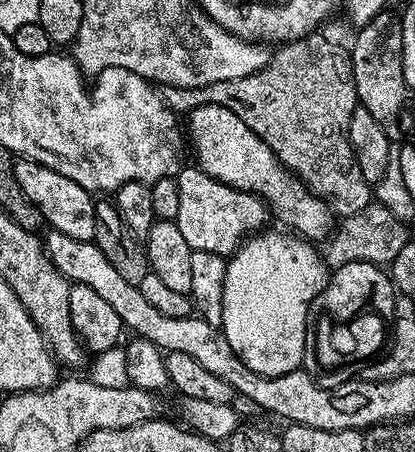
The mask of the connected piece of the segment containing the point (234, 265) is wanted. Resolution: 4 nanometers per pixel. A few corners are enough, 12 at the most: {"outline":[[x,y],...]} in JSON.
{"outline":[[273,228],[227,259],[222,324],[254,372],[301,369],[330,267]]}

